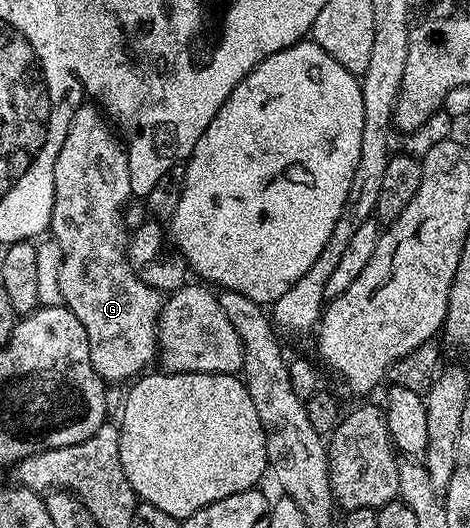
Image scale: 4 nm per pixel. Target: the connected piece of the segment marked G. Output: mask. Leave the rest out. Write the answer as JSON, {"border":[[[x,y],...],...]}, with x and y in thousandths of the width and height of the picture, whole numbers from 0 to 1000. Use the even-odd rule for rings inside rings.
{"border":[[[166,201],[151,220],[134,280],[126,280],[126,295],[117,303],[117,364],[104,436],[109,451],[121,458],[132,477],[132,500],[123,519],[132,574],[145,587],[160,591],[168,614],[177,614],[177,629],[185,629],[194,689],[202,705],[211,705],[211,712],[223,718],[226,725],[272,725],[302,705],[315,703],[323,695],[317,691],[336,676],[334,608],[343,597],[347,557],[291,527],[281,500],[274,498],[268,481],[270,436],[266,439],[266,428],[257,422],[257,396],[283,367],[274,295],[266,290],[264,275],[253,267],[243,241],[234,233],[232,241],[215,225],[217,210],[200,201]]]}

